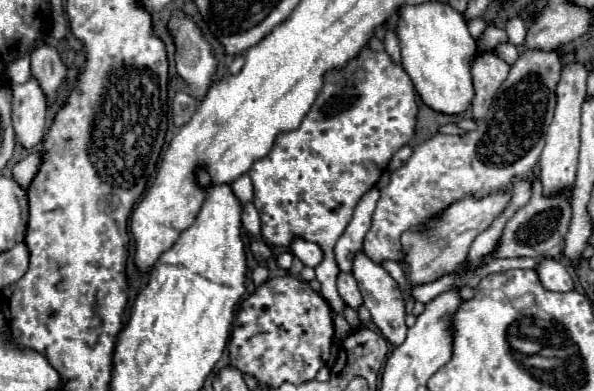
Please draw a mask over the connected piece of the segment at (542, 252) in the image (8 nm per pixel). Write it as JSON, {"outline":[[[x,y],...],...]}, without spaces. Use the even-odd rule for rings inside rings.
{"outline":[[[532,178],[532,198],[506,222],[496,250],[488,258],[560,258],[564,250],[564,236],[572,218],[572,190],[564,190],[554,196],[544,196],[540,178]]]}

